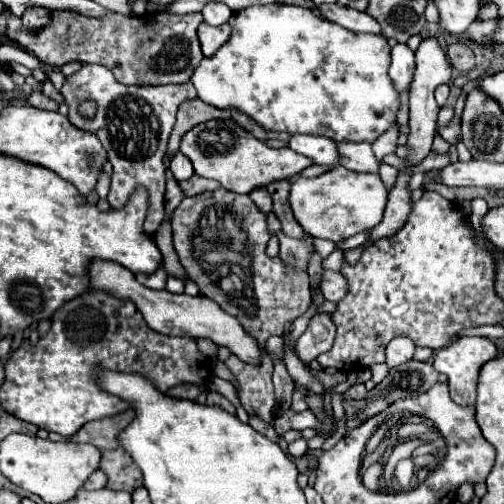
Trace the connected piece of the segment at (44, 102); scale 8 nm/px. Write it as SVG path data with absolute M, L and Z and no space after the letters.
M33 91L33 93L29 95L27 103L33 105L33 107L37 107L37 109L47 109L47 111L57 111L57 107L59 107L59 105L57 105L51 97L47 97L43 91Z

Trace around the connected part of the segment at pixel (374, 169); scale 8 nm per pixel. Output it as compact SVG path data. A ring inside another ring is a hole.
M339 143L339 153L343 153L343 167L359 173L379 173L381 161L369 143Z

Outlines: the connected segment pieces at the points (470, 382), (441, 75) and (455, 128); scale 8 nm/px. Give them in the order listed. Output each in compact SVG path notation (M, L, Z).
M459 337L437 351L433 367L449 379L451 399L457 405L475 405L477 375L485 361L497 355L497 347L487 337Z
M425 37L417 49L417 69L415 69L415 77L411 81L411 89L409 89L409 141L407 145L411 147L411 155L407 157L409 163L419 163L423 161L423 157L431 151L433 145L433 135L435 135L435 121L439 115L439 105L435 103L435 89L443 83L449 83L451 75L453 75L453 67L447 61L445 51L441 49L439 41L435 37Z
M453 117L453 121L449 123L449 127L439 129L439 133L441 133L441 137L443 137L447 143L455 145L455 141L461 137L461 131L459 131L459 119L457 119L457 117Z

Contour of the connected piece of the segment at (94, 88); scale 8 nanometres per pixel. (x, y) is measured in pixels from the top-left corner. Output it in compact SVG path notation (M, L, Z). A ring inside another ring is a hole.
M83 65L75 75L67 77L67 83L61 89L69 105L69 119L73 125L83 129L91 129L99 135L109 163L113 165L111 191L107 201L113 209L123 209L135 189L143 187L149 193L149 207L155 207L155 213L147 213L143 221L143 231L153 235L163 221L163 197L165 197L165 167L163 155L167 147L169 133L175 123L177 107L195 97L195 87L191 83L181 85L155 85L155 87L139 87L139 85L123 85L115 81L113 73L103 65ZM83 101L97 103L97 113L87 119L79 113Z

